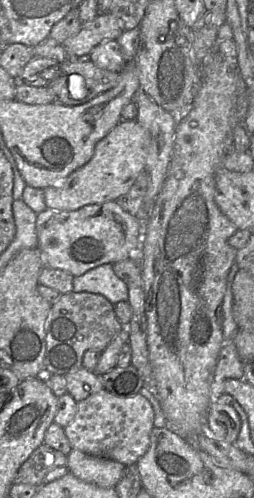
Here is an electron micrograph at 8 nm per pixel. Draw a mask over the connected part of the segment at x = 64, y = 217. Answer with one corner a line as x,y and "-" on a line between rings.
116,201
89,204
71,211
46,208
37,214
36,237
43,266
80,276
102,264
133,257
141,245
143,221
122,209

